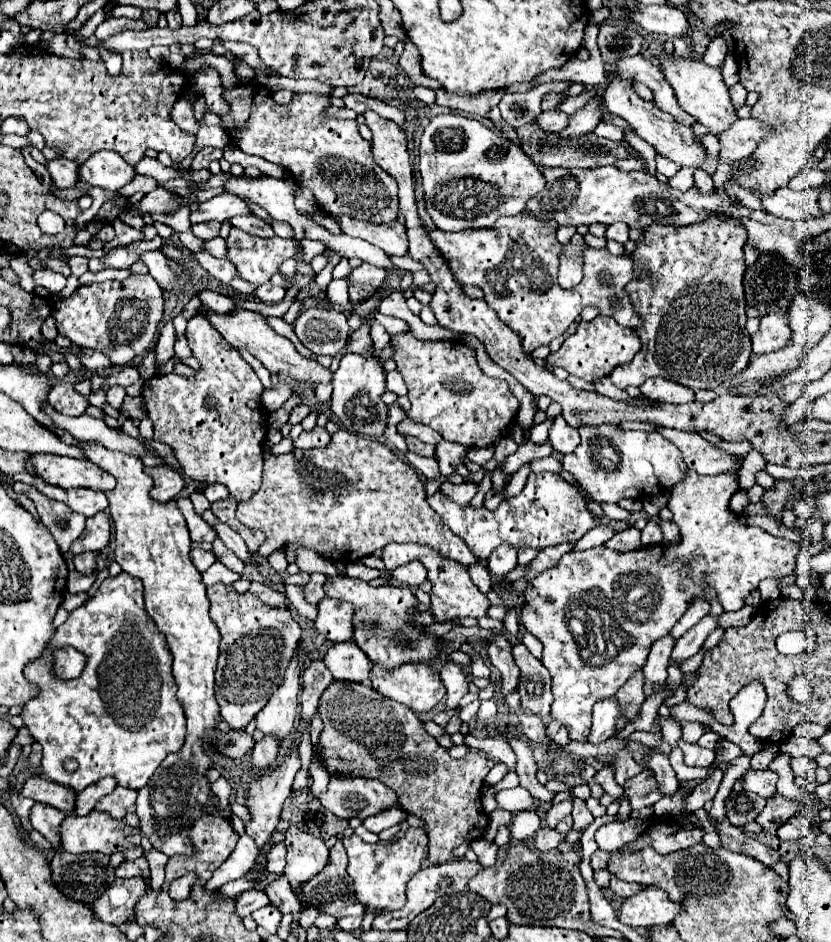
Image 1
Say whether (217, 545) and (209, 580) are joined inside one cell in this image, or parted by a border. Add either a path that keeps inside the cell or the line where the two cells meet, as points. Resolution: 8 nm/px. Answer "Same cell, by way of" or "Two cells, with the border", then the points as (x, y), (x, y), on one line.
Two cells, with the border (217, 561), (222, 562), (222, 564), (225, 564), (228, 568), (231, 568), (234, 572), (242, 573)

